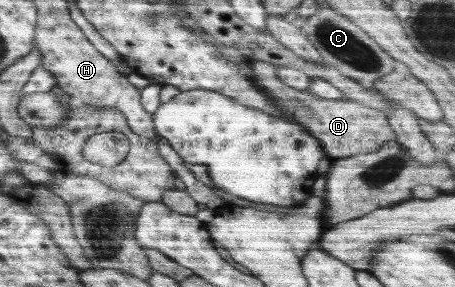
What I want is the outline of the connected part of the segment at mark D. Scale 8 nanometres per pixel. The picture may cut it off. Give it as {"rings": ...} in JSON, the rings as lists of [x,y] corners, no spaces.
{"rings":[[[249,60],[249,64],[251,64],[257,85],[265,88],[265,91],[277,99],[277,102],[285,104],[287,111],[290,111],[290,107],[295,104],[299,104],[297,113],[293,113],[296,123],[299,123],[321,142],[323,151],[327,153],[330,160],[376,151],[381,145],[396,140],[395,132],[389,125],[384,111],[367,107],[367,105],[353,100],[323,99],[317,95],[311,95],[307,90],[298,89],[296,86],[289,87],[277,79],[277,75],[275,75],[277,65],[257,60]]]}

